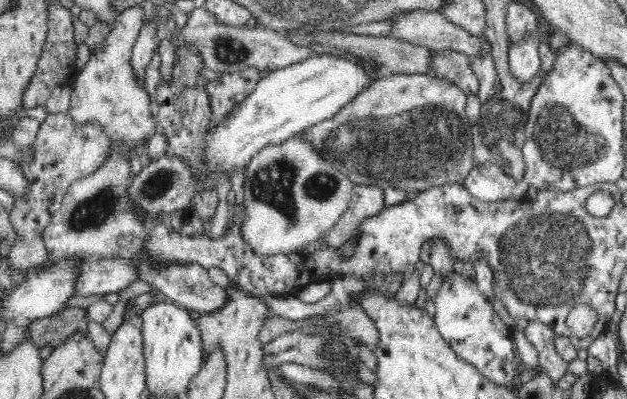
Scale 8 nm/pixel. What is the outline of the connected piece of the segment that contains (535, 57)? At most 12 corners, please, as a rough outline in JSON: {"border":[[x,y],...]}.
{"border":[[539,32],[508,49],[509,70],[519,82],[539,73]]}

